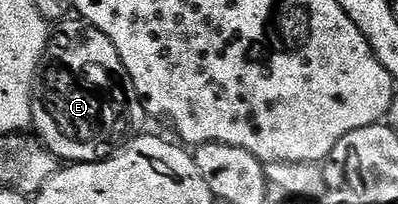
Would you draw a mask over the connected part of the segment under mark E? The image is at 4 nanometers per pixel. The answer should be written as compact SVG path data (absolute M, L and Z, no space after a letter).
M78 17L68 18L60 22L58 27L43 53L41 74L31 101L31 127L56 159L68 164L96 163L99 159L115 154L120 147L127 146L144 130L143 122L149 119L147 108L139 98L125 65L121 65L121 57L113 41L109 41L101 29L92 27Z

